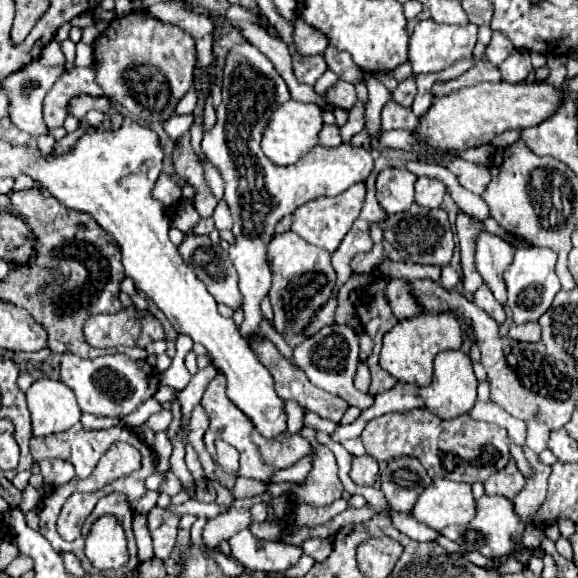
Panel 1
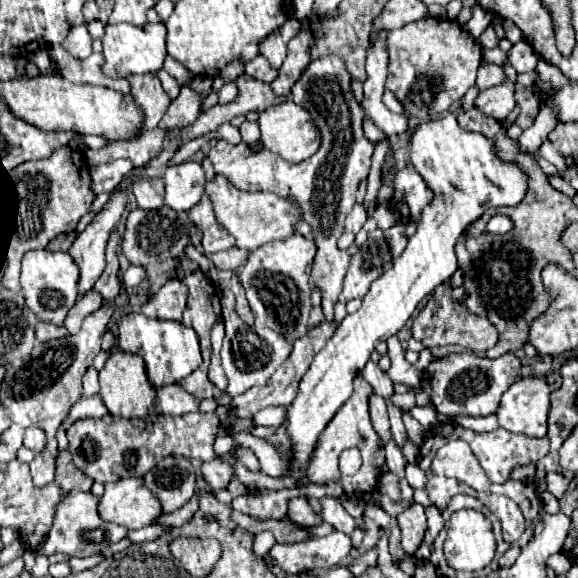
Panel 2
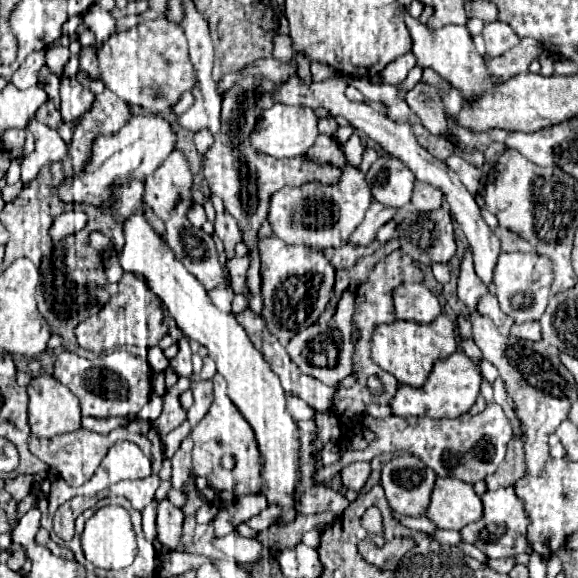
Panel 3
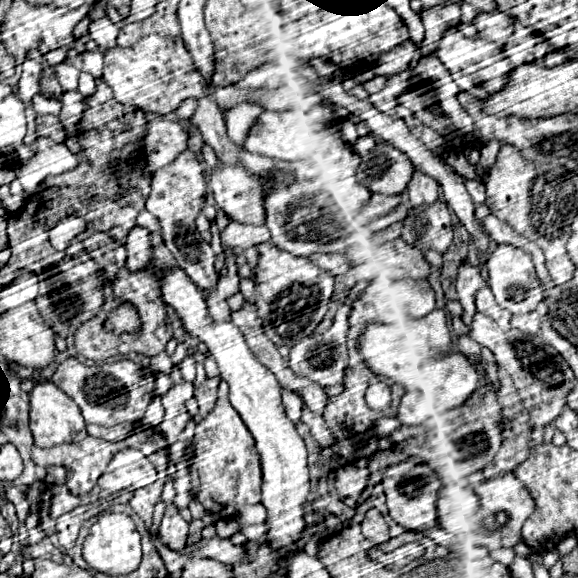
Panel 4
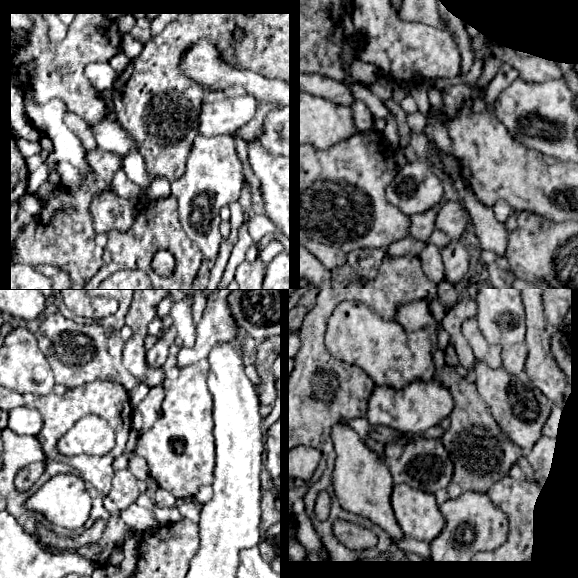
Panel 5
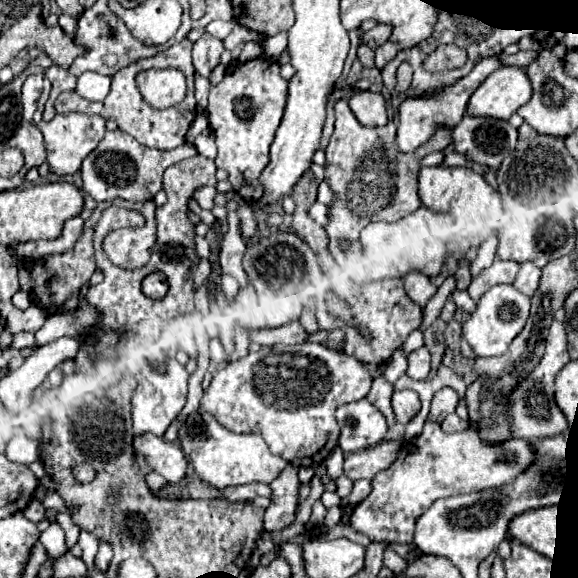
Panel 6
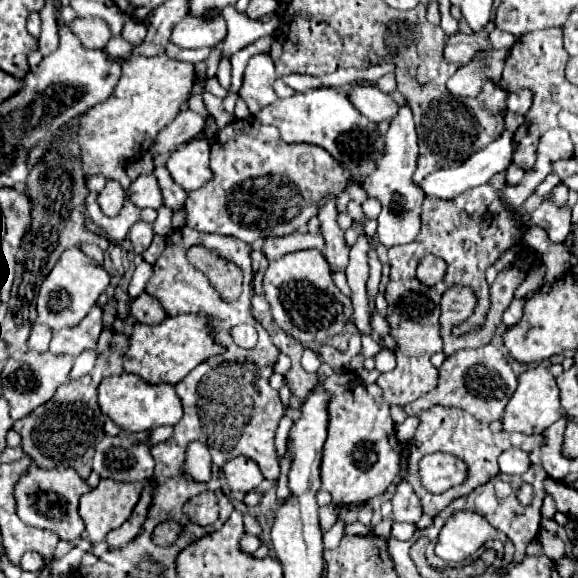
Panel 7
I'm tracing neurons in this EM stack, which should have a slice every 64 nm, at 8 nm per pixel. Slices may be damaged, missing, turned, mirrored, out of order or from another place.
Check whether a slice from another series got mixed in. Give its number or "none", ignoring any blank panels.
none

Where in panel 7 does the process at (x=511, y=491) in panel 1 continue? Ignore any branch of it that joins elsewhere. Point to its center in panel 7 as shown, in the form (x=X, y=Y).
(x=63, y=433)

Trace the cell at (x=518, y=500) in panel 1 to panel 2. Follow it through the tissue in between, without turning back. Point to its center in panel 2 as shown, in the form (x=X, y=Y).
(x=37, y=391)

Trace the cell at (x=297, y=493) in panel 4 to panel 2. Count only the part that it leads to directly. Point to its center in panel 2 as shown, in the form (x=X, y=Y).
(x=461, y=167)

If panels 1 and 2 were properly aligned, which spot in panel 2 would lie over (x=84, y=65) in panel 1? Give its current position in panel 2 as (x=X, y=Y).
(x=493, y=65)

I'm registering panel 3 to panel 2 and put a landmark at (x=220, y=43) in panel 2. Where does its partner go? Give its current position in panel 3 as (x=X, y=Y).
(x=357, y=43)

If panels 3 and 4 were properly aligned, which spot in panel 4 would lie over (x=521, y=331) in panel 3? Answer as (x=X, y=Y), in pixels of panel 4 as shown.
(x=518, y=323)

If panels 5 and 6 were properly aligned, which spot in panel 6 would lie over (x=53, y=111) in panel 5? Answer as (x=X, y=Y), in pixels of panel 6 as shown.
(x=6, y=397)

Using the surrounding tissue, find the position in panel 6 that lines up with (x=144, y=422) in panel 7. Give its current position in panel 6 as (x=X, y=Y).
(x=457, y=172)

